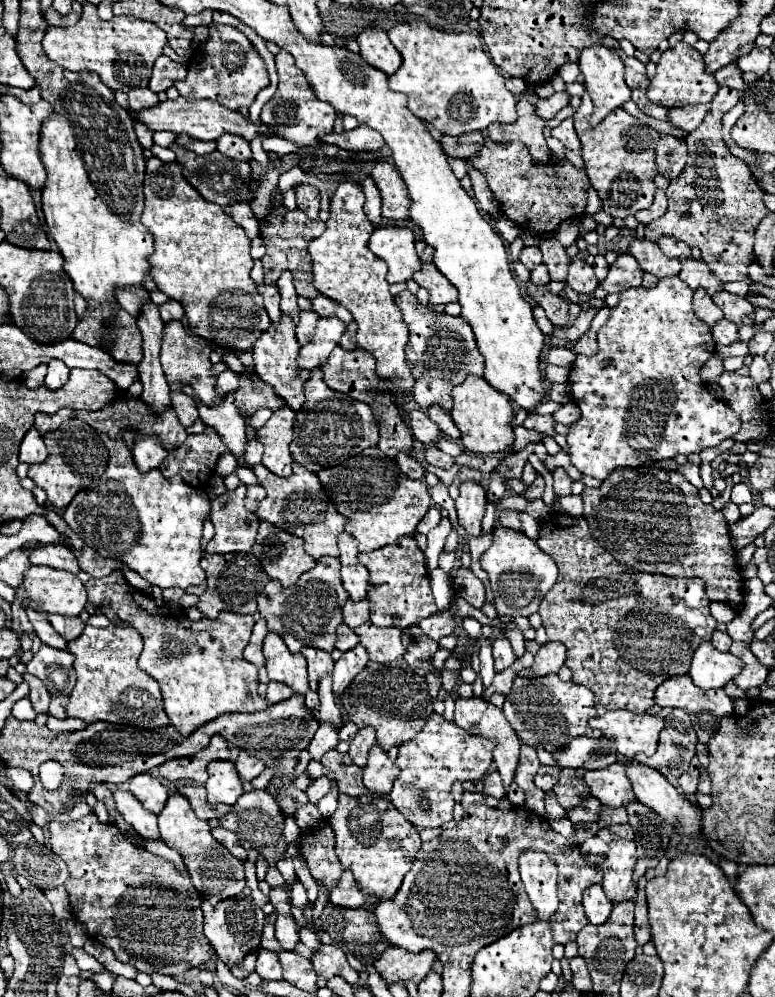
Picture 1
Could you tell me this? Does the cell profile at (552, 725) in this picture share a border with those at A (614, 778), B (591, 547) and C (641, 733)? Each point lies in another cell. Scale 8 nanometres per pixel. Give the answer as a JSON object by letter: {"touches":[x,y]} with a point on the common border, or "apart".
{"A":"apart","B":{"touches":[592,692]},"C":{"touches":[594,728]}}

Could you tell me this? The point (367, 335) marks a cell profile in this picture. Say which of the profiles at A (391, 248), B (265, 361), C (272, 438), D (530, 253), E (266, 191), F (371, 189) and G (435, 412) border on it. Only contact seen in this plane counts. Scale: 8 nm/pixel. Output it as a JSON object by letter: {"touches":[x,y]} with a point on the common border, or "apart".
{"A":{"touches":[379,257]},"B":"apart","C":"apart","D":"apart","E":{"touches":[311,260]},"F":{"touches":[363,206]},"G":"apart"}

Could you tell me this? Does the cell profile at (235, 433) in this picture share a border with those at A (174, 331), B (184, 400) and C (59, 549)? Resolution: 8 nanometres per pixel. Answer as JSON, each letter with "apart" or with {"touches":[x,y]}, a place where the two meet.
{"A":{"touches":[209,404]},"B":{"touches":[198,409]},"C":"apart"}

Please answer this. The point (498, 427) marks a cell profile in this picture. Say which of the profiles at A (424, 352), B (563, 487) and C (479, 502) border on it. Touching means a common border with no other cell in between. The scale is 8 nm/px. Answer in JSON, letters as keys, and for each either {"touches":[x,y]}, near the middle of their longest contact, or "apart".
{"A":{"touches":[458,383]},"B":"apart","C":"apart"}

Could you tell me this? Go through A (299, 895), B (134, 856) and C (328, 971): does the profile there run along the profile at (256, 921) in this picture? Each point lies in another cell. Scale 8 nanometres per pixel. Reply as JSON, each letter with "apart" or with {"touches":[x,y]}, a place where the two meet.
{"A":"apart","B":{"touches":[203,923]},"C":"apart"}

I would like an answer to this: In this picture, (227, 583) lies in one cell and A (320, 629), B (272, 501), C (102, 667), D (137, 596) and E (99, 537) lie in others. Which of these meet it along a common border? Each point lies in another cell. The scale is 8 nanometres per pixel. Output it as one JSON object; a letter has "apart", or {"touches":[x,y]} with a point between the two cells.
{"A":{"touches":[259,594]},"B":"apart","C":"apart","D":{"touches":[228,612]},"E":{"touches":[202,568]}}

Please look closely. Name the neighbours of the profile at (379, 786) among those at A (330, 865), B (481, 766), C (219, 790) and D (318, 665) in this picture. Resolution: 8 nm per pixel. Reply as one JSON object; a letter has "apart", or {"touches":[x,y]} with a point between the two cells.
{"A":"apart","B":{"touches":[396,777]},"C":"apart","D":"apart"}

